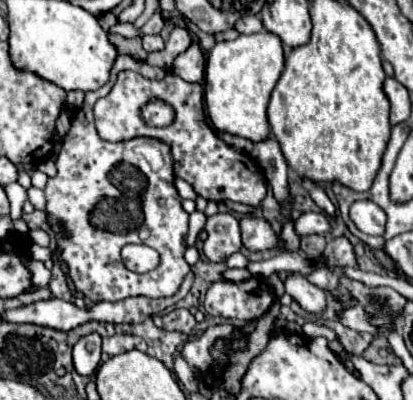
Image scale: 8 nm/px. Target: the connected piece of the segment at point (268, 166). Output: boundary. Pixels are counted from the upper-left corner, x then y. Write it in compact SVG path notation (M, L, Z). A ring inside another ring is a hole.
M267 137L263 141L257 141L253 145L251 157L259 163L269 187L273 189L273 195L279 203L285 201L287 197L287 163L281 153L281 147L275 137Z

